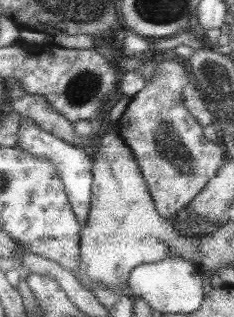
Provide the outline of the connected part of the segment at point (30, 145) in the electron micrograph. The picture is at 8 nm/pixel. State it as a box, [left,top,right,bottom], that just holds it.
[16,119,92,227]

